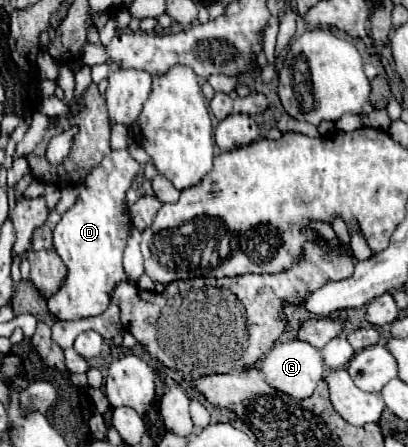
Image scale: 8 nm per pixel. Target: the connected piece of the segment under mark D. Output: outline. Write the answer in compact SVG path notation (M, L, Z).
M127 149L121 151L111 151L87 177L85 183L79 187L79 197L75 205L61 215L61 221L53 229L53 245L57 255L61 257L63 265L67 267L67 277L59 291L47 299L49 311L63 321L75 321L75 319L87 319L87 317L97 317L101 315L109 303L111 303L111 293L113 289L125 279L123 273L123 249L129 239L129 227L131 227L131 215L129 207L125 201L125 193L131 189L133 179L137 177L141 165L131 157Z

